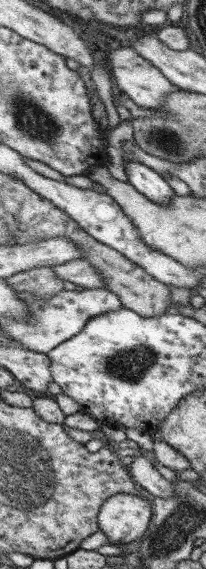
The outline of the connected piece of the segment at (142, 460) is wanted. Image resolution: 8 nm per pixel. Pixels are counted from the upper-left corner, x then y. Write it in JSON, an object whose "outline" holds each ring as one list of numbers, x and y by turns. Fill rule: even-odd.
{"outline":[[133,456,133,460,127,465,131,479,140,485,149,495,159,499,167,499,173,495,173,486,165,480,151,465,147,457]]}

